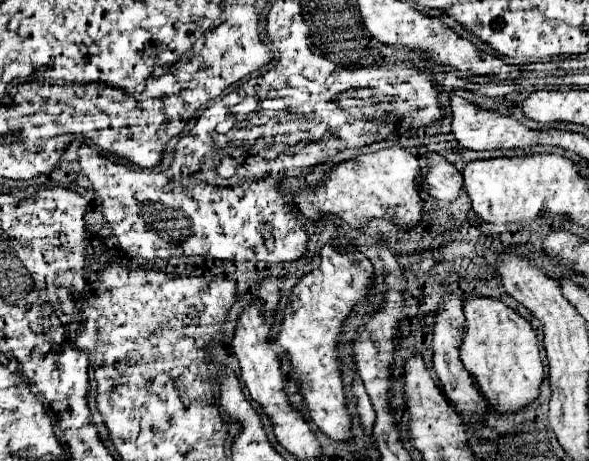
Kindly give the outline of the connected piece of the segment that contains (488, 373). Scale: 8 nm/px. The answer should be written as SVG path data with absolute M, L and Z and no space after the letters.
M463 293L465 327L459 353L465 369L477 379L479 389L495 405L497 411L517 411L539 395L545 365L539 353L539 339L531 323L515 309L509 309L495 297L475 297Z

